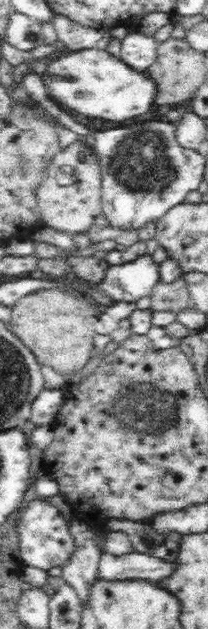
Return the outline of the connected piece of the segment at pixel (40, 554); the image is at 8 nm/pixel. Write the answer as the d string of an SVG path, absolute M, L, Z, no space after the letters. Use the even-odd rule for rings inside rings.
M38 497L28 503L26 509L21 512L17 522L17 531L20 558L27 566L48 571L54 566L63 566L75 550L75 543L73 543L73 537L69 532L69 522L64 520L57 507L47 500L40 500Z

